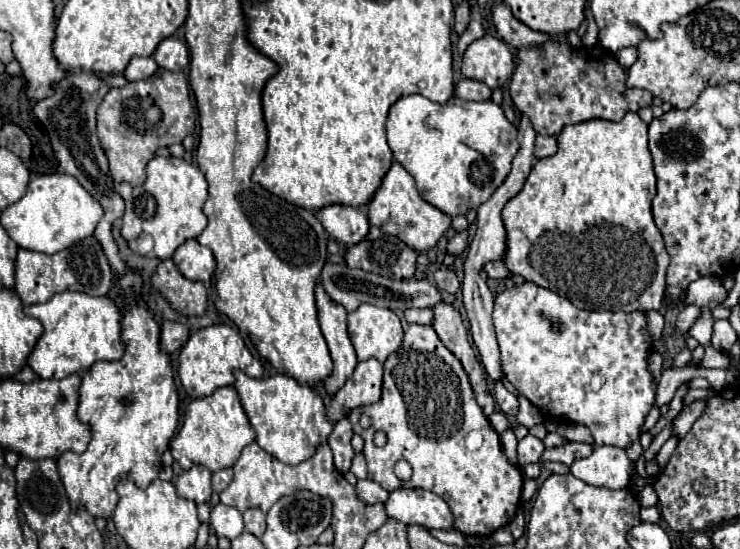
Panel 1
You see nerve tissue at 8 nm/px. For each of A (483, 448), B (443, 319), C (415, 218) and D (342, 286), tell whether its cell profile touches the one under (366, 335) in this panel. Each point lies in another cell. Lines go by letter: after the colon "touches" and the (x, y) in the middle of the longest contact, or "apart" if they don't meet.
A: touches (396, 349)
B: apart
C: apart
D: touches (372, 304)

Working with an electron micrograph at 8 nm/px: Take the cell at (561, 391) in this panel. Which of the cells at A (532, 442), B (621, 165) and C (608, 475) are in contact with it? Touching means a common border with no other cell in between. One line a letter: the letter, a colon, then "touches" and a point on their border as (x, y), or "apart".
A: apart
B: touches (579, 306)
C: touches (610, 445)

